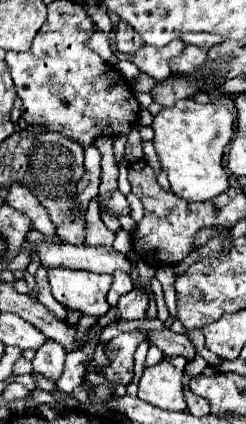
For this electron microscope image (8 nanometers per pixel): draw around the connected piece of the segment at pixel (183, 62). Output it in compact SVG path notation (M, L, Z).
M186 46L178 58L170 60L172 74L192 74L198 70L198 66L206 60L206 48L200 46Z

